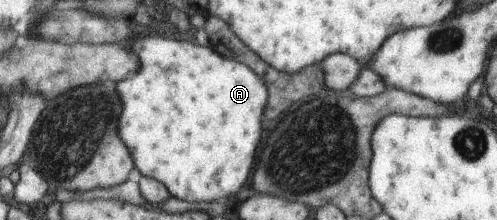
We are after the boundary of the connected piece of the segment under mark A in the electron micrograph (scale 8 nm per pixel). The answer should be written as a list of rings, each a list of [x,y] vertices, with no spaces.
[[[159,35],[149,36],[145,38],[137,38],[132,45],[132,52],[140,58],[142,66],[138,72],[134,72],[134,76],[118,82],[116,90],[122,98],[122,120],[117,120],[118,126],[122,122],[122,128],[117,128],[118,136],[120,140],[126,144],[126,148],[130,150],[130,156],[132,156],[132,162],[134,166],[139,170],[142,176],[146,178],[153,178],[158,180],[160,184],[168,189],[171,196],[179,198],[180,200],[186,200],[186,202],[214,202],[214,200],[220,201],[220,198],[227,199],[229,196],[233,196],[244,188],[244,184],[248,182],[250,178],[250,172],[254,168],[254,160],[256,160],[256,150],[258,150],[258,144],[262,140],[262,116],[264,116],[264,110],[266,110],[266,104],[268,104],[269,96],[269,84],[264,84],[264,81],[254,70],[250,70],[246,64],[240,64],[240,62],[234,62],[232,58],[222,56],[218,54],[211,46],[200,46],[196,42],[188,42],[188,40],[176,40],[176,38],[163,38]]]

